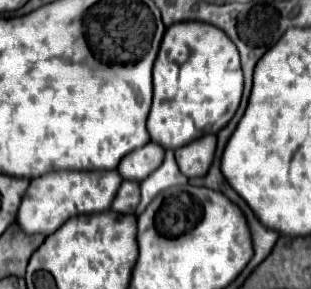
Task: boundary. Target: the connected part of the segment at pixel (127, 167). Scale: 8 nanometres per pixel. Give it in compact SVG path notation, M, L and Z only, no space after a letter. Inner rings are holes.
M149 142L141 150L133 150L133 154L127 154L121 160L121 166L117 166L117 170L123 180L143 182L153 170L161 166L163 156L165 156L165 150L159 144Z

